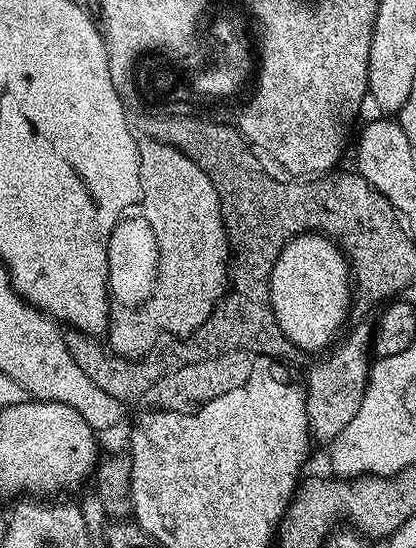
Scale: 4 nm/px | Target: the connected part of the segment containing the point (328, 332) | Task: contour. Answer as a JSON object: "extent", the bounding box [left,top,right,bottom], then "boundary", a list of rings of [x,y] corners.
{"extent":[269,232,353,350],"boundary":[[[317,232],[297,235],[280,251],[272,267],[269,300],[276,323],[294,348],[326,350],[353,303],[351,268],[344,252],[333,240]]]}

